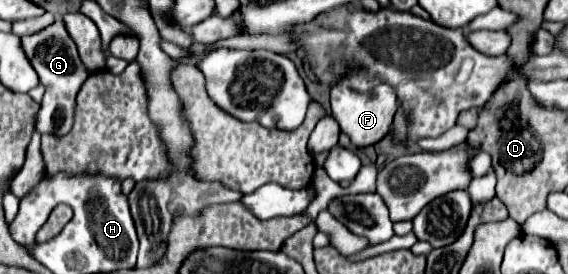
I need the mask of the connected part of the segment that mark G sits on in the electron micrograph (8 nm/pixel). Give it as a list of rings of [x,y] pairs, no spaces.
[[[57,18],[51,26],[21,38],[23,50],[35,68],[39,82],[45,86],[45,96],[41,102],[39,118],[37,118],[37,130],[39,132],[49,132],[49,134],[59,134],[65,136],[65,132],[71,130],[73,124],[73,108],[75,108],[75,96],[83,82],[87,80],[87,70],[79,60],[77,46],[71,40],[65,24],[61,18]]]

